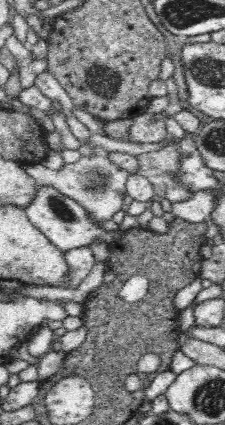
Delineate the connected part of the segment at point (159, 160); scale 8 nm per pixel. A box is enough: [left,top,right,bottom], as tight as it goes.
[136,145,191,203]

